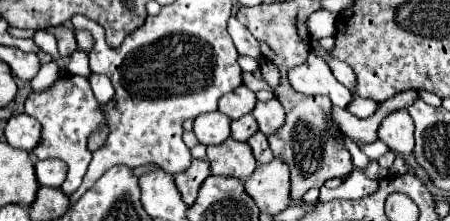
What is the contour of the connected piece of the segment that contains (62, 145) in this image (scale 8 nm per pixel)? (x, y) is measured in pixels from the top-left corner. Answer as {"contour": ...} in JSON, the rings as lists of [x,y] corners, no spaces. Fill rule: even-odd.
{"contour":[[[61,73],[61,77],[49,89],[45,89],[45,91],[31,89],[31,93],[25,101],[25,113],[35,117],[43,127],[41,141],[33,149],[33,155],[37,159],[51,159],[51,157],[63,159],[67,163],[69,171],[67,171],[65,185],[61,185],[61,189],[67,195],[73,195],[79,189],[81,179],[91,161],[91,151],[87,147],[89,137],[107,125],[105,113],[101,111],[101,105],[91,91],[89,79],[79,77],[79,75]]]}

